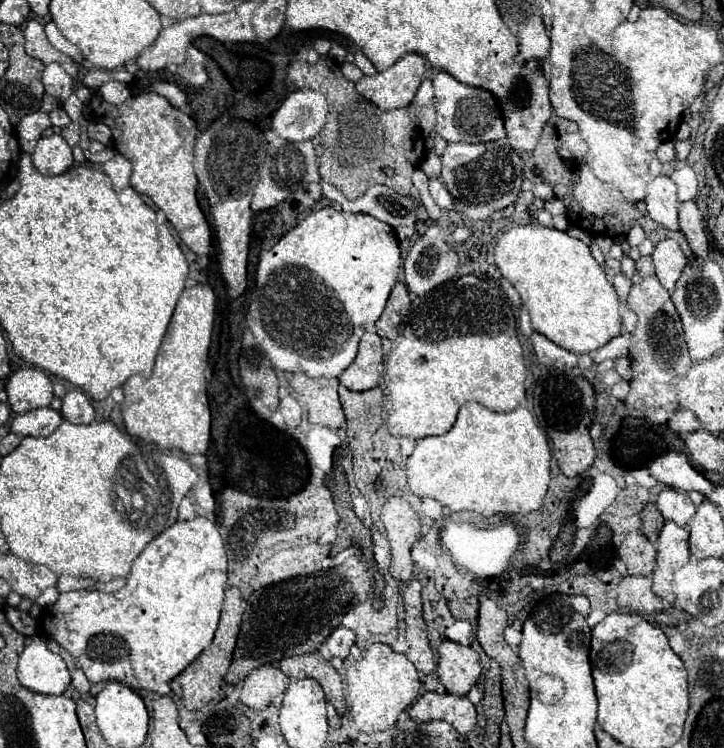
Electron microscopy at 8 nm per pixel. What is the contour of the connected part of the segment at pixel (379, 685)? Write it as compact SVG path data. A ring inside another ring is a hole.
M372 644L364 656L346 672L346 694L352 720L362 732L378 732L396 724L400 712L416 698L420 690L418 672L412 662L386 644Z

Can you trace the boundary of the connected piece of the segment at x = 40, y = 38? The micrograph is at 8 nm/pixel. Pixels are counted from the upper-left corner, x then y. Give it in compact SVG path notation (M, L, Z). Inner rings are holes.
M30 16L24 24L24 52L44 64L50 64L50 62L58 62L66 72L74 74L74 60L64 56L62 52L54 50L48 40L46 40L46 32L44 32L44 24L36 18L36 16Z

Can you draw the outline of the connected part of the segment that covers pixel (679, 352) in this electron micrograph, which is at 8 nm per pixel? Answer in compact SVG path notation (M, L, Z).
M646 276L642 278L640 284L632 284L630 294L626 298L626 306L638 314L638 324L632 330L634 338L634 346L630 350L632 380L626 404L630 408L680 410L682 406L676 400L676 382L688 372L690 358L688 358L682 322L670 300L668 290L658 282L656 276Z

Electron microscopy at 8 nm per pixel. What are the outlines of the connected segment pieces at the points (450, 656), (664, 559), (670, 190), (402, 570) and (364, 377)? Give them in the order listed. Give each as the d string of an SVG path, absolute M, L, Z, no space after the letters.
M444 640L438 646L436 672L450 694L464 696L480 676L482 668L480 668L479 656L472 648Z
M666 522L662 528L658 540L656 540L656 550L658 550L658 562L654 568L654 584L652 592L662 600L672 604L674 594L672 594L672 574L682 568L688 560L688 532L674 522Z
M658 176L654 178L648 188L646 188L646 210L648 216L658 222L660 226L672 230L672 232L680 232L678 226L678 198L676 198L676 186L670 178L666 176Z
M392 496L386 500L380 520L392 544L390 576L396 580L408 580L412 576L410 548L414 546L420 532L420 518L412 506L402 496Z
M370 330L362 336L358 356L338 376L338 382L348 390L370 390L380 382L380 364L382 364L380 336L374 330Z

